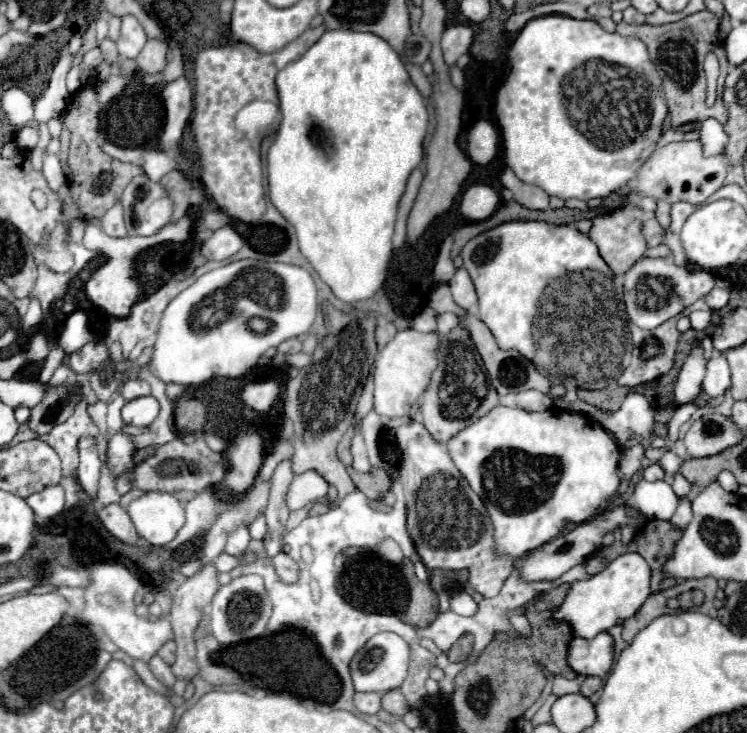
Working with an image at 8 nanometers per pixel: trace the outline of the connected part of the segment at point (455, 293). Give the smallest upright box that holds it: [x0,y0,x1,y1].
[448,267,478,311]

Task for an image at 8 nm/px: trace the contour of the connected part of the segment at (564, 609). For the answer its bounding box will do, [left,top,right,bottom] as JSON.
[552,553,650,639]

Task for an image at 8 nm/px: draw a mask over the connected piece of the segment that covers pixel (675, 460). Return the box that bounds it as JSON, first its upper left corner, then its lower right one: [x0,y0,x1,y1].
[660,451,682,475]

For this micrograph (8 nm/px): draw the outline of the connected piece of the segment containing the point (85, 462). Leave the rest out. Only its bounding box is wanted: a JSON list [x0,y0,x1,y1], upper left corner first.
[78,439,100,497]

